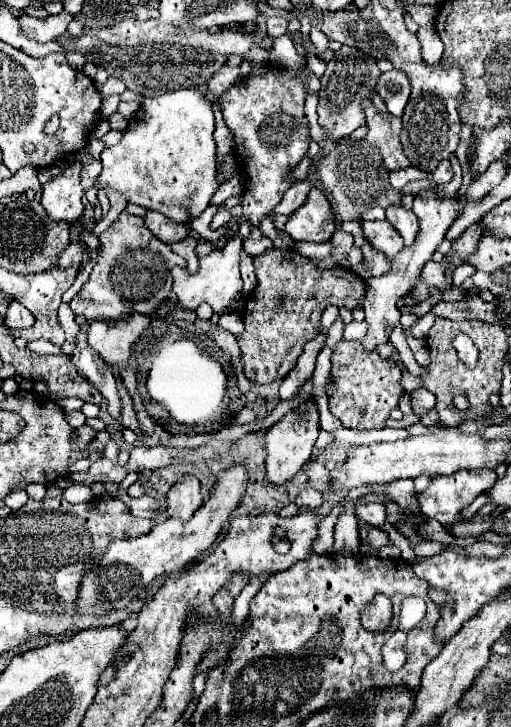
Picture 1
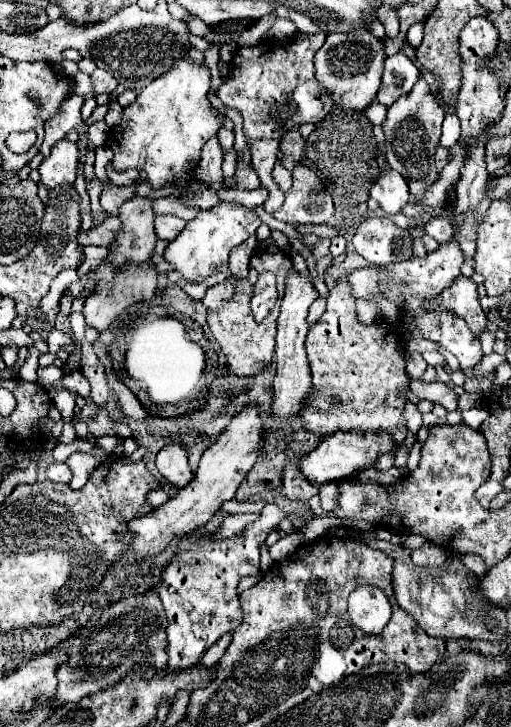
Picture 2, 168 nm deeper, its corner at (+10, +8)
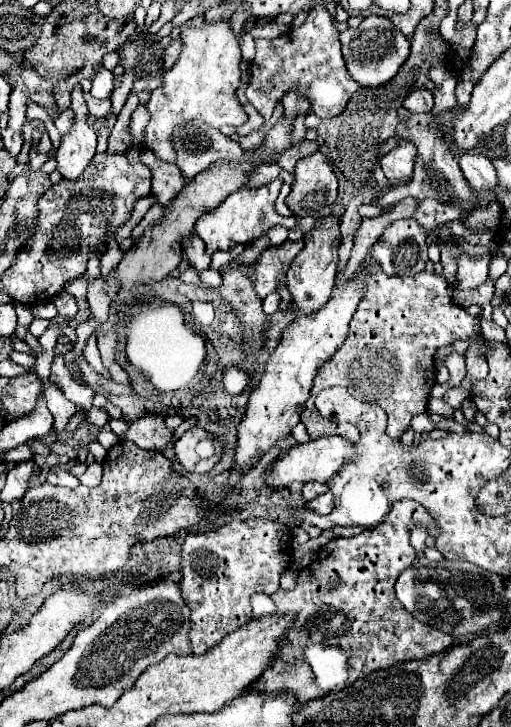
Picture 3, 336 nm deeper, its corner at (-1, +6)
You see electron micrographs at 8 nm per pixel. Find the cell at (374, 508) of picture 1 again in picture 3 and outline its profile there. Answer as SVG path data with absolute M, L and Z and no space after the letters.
M326 492L320 498L314 498L312 502L308 502L306 506L312 508L314 512L318 512L318 514L330 514L330 510L334 508L334 498L332 498L330 492Z

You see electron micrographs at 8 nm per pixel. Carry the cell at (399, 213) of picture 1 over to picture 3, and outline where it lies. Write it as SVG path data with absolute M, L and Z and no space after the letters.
M402 142L396 150L392 150L390 154L386 154L380 160L382 172L388 178L390 186L402 186L402 184L410 184L412 180L412 164L414 164L414 146L410 142Z

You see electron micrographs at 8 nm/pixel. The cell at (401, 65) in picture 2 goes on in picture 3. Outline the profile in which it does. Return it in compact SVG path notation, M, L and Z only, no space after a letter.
M412 90L412 94L408 94L408 98L404 98L402 104L410 112L426 112L426 110L432 110L432 106L434 106L432 92L430 90Z

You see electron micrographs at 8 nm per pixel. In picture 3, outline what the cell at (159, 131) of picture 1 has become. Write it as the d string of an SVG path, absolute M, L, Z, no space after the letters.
M230 22L204 24L202 28L184 28L180 32L184 48L178 62L164 72L164 84L150 94L146 104L150 112L150 122L146 124L144 136L140 140L144 150L154 152L156 158L174 164L176 150L172 146L172 132L178 124L188 120L202 120L212 128L222 126L242 126L248 116L236 98L240 84L240 46L232 34Z

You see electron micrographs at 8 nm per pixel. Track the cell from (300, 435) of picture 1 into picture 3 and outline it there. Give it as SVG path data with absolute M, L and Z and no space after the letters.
M328 216L320 218L316 228L306 236L304 250L294 258L286 272L288 290L296 304L298 314L312 316L320 306L324 306L332 294L334 278L336 278L336 264L338 264L338 218Z

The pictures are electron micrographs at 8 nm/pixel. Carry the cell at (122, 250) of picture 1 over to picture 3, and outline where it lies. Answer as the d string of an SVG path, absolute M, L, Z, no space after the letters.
M142 152L142 164L152 170L152 196L158 204L166 206L184 188L184 178L176 164L158 160L152 152Z

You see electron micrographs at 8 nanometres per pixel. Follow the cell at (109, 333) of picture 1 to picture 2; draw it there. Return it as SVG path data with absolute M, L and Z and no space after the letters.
M129 262L129 264L121 266L121 272L117 272L117 276L111 282L97 284L97 290L85 300L83 316L85 316L87 324L91 324L95 330L103 332L131 304L151 300L155 296L155 290L157 290L157 270L155 270L155 264L153 262L149 262L149 264L147 262L143 262L143 264Z

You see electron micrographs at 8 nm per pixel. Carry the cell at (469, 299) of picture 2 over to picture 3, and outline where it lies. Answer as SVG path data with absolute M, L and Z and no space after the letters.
M460 248L460 260L458 260L458 272L456 272L456 280L458 280L458 290L476 290L478 286L482 286L488 280L488 264L490 258L470 258L462 248Z

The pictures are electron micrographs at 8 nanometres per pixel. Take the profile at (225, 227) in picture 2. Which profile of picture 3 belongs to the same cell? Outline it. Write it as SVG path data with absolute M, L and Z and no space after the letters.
M274 180L262 188L236 190L218 206L218 210L204 214L196 222L196 232L206 242L206 254L212 256L214 252L230 252L238 244L250 244L252 240L264 236L270 228L278 224L284 226L286 218L274 210L274 202L278 198L280 186L282 186L282 180Z

